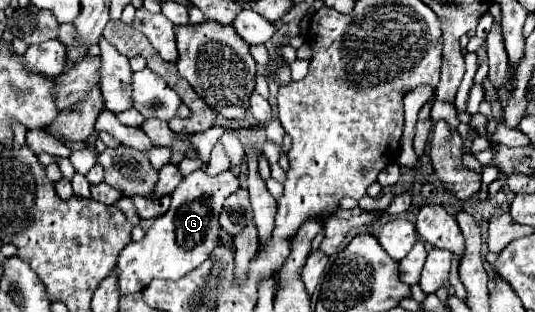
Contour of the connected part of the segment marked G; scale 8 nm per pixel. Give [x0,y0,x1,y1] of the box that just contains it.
[119,169,241,293]

